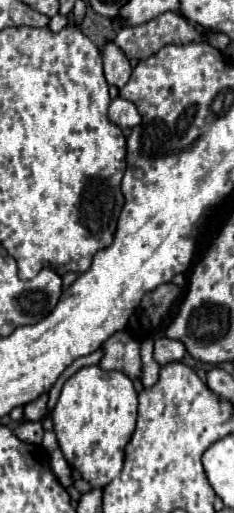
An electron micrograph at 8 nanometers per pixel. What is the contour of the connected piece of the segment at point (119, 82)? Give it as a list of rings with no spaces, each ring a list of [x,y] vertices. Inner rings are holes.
[[[108,41],[102,47],[102,61],[104,61],[104,77],[106,77],[106,81],[120,89],[130,79],[130,73],[132,73],[132,67],[130,67],[124,51],[118,49],[112,41]]]

